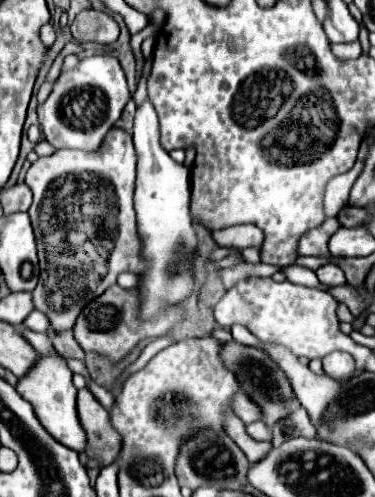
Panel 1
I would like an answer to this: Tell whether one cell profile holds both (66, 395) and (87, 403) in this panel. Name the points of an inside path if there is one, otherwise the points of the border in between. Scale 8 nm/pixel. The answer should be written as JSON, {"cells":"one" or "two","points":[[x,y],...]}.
{"cells":"two","points":[[78,391],[77,408],[79,420],[82,422],[83,428],[87,432],[87,438],[90,440],[90,445],[86,452]]}

